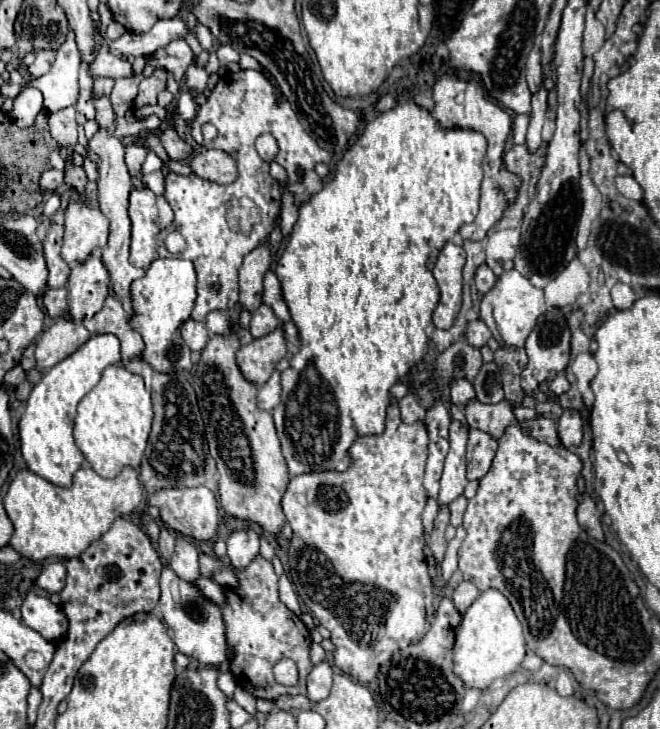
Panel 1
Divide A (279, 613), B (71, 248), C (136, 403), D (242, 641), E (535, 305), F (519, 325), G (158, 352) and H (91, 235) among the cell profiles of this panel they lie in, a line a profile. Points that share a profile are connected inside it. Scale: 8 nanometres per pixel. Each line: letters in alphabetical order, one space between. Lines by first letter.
A D
B H
C
E F
G

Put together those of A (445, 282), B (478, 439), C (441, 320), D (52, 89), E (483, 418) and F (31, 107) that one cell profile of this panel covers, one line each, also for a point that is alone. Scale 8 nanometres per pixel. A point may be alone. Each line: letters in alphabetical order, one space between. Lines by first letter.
A C
B
D
E
F

